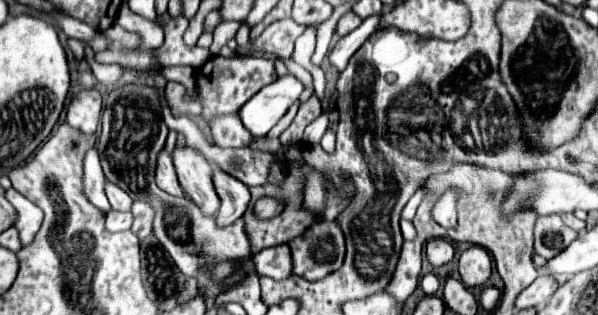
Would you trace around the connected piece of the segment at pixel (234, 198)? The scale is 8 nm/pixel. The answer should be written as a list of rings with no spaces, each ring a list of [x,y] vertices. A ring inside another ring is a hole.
[[[214,169],[214,187],[218,189],[218,197],[222,201],[222,209],[216,217],[218,227],[228,227],[236,219],[240,219],[250,205],[250,191],[238,179]]]

